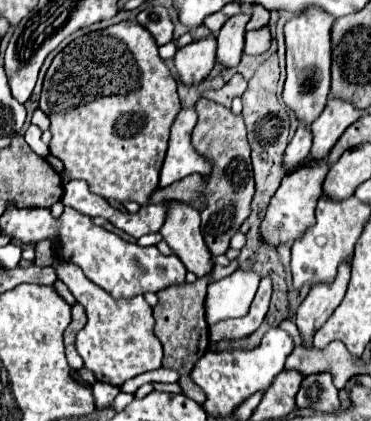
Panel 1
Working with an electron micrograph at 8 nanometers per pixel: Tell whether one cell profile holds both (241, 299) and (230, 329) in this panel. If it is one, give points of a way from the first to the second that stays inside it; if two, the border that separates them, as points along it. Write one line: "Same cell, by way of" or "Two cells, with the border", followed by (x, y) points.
Two cells, with the border (209, 325), (214, 325), (220, 320), (228, 318), (244, 317), (249, 312), (262, 278)

